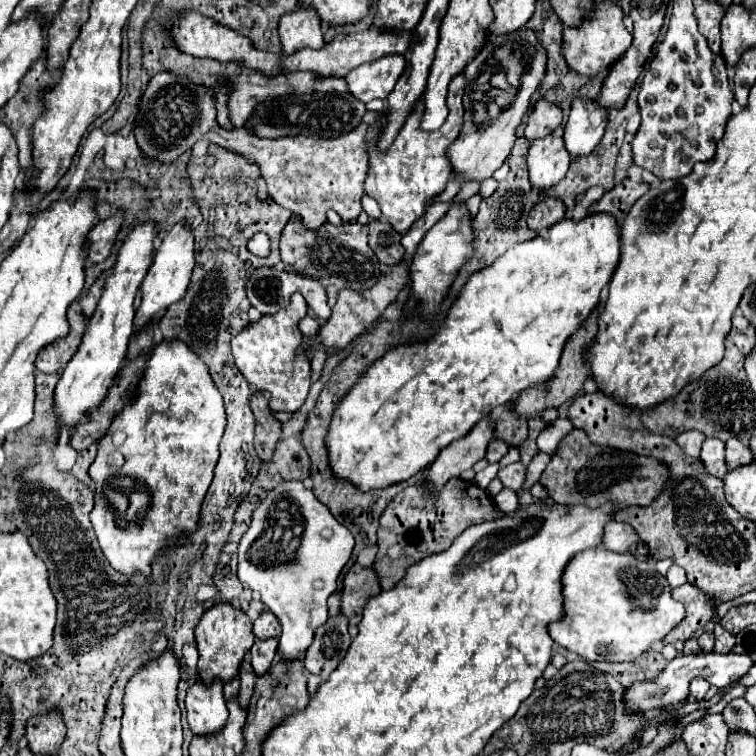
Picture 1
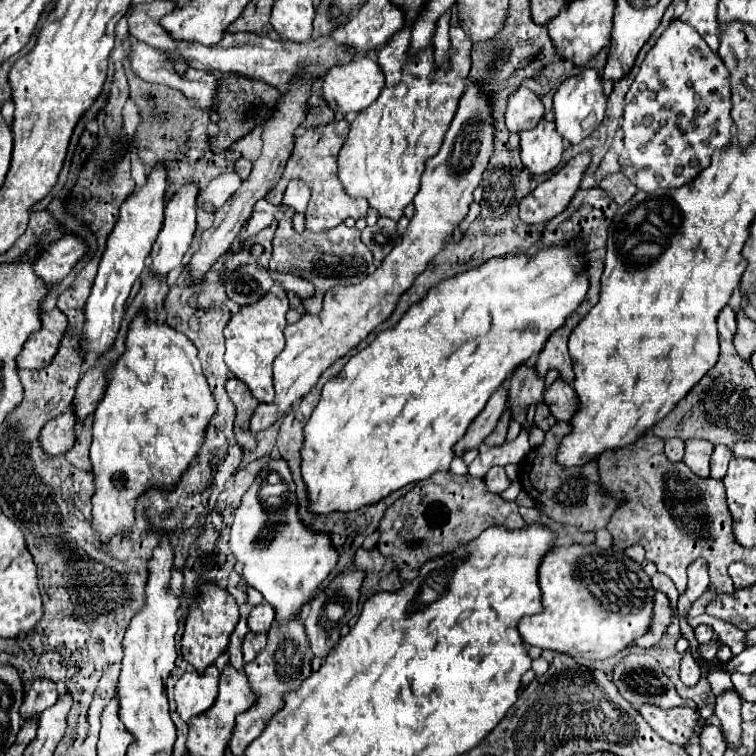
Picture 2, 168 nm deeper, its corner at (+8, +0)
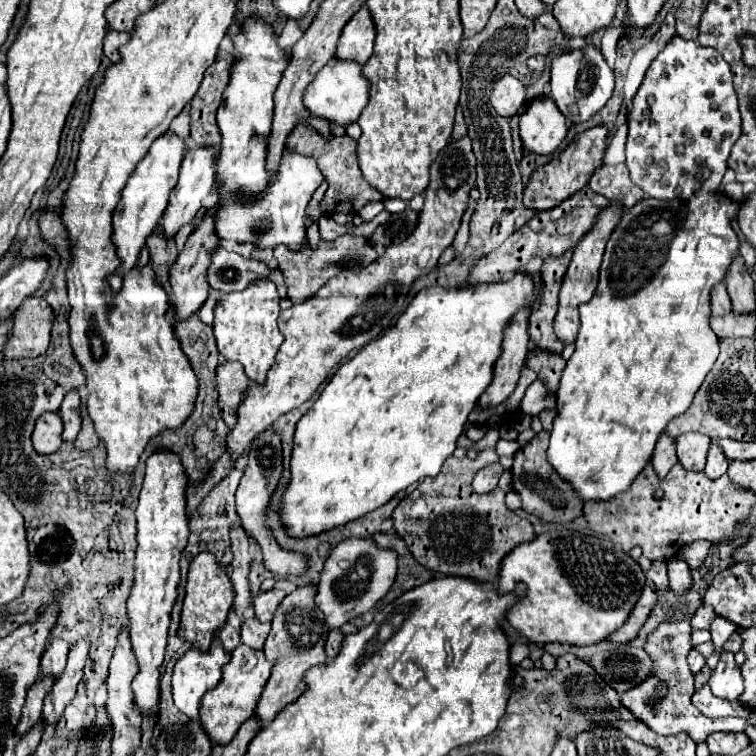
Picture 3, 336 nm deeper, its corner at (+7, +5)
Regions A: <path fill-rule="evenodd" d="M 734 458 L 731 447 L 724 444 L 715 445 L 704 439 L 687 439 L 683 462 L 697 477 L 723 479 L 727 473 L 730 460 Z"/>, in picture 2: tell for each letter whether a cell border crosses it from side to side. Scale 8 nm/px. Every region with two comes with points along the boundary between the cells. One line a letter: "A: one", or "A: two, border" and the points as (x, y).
A: two, border (714, 446), (710, 453), (709, 476)

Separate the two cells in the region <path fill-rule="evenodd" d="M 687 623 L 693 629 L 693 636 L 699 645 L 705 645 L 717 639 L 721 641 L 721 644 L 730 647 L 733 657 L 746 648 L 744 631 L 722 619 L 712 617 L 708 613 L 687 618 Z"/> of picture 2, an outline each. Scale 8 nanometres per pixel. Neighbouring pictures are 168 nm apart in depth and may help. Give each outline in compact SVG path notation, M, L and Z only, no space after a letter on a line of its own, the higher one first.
M704 613L703 615L687 618L687 623L694 630L700 624L708 625L715 633L715 638L721 641L721 644L726 644L730 647L732 655L739 655L743 649L746 648L745 645L745 632L738 629L731 623L722 621L716 617Z
M700 624L693 630L693 636L695 641L699 645L705 645L710 643L710 641L715 640L715 633L708 625Z

